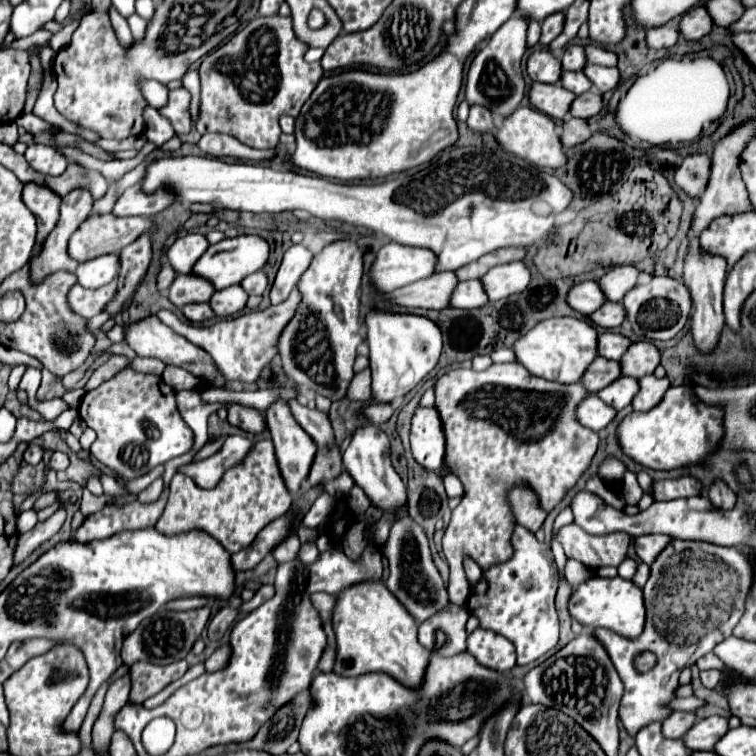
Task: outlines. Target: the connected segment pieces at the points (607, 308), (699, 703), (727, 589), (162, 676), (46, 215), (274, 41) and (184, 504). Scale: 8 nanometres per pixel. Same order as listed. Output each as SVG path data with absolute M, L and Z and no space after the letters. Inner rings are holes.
M608 301L598 311L594 311L590 315L590 319L604 329L614 329L614 327L620 327L626 321L626 311L624 311L622 303L610 303Z
M688 697L688 699L676 699L674 701L674 709L680 709L680 711L696 711L704 705L706 705L706 701L698 699L698 697Z
M674 541L670 543L650 565L650 579L644 585L644 603L646 603L646 627L644 633L636 639L624 639L616 635L614 631L598 629L592 631L592 635L606 647L606 653L610 653L610 659L624 683L624 695L620 701L618 717L628 731L630 737L634 737L646 723L654 723L654 719L664 721L672 709L670 701L676 697L678 685L678 675L684 667L690 667L712 651L720 641L732 635L734 625L740 621L744 613L744 599L748 595L752 581L752 565L744 553L740 553L734 547L718 547L712 543L702 543L702 541ZM640 651L652 651L658 657L658 663L652 671L648 673L638 673L632 665L634 655Z
M185 659L167 666L152 665L152 663L134 663L130 667L132 677L132 691L130 701L132 703L144 703L148 697L162 691L172 681L180 679L188 670L189 665Z
M26 183L22 189L22 199L24 199L26 207L38 219L38 241L34 247L34 253L36 253L40 249L40 243L46 239L46 235L58 223L60 197L54 191L50 191L50 187L42 187L38 183Z
M256 17L252 19L242 31L232 35L230 41L216 47L212 53L208 53L200 65L200 81L202 81L202 93L200 93L200 119L196 123L196 129L200 135L204 133L226 133L236 137L240 143L254 147L254 149L272 149L278 143L280 137L280 115L296 117L314 91L316 83L322 79L324 71L320 63L306 63L304 53L308 51L308 45L302 43L294 29L292 29L290 17Z
M272 439L256 441L240 465L226 469L222 479L212 489L198 487L190 477L176 473L170 483L170 497L162 517L156 523L156 529L164 535L182 533L188 529L204 529L216 537L226 551L236 553L248 547L260 529L270 521L284 515L290 509L292 495L286 491L276 457Z

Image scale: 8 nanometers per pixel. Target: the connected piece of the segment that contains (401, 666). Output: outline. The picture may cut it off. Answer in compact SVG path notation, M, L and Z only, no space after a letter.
M384 583L354 585L338 595L334 609L334 631L338 641L338 655L334 671L344 677L356 677L366 673L386 673L404 687L422 689L426 667L430 663L430 651L416 639L418 625L414 617L390 595Z

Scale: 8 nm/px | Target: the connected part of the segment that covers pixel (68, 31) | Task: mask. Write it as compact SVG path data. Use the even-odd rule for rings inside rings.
M70 21L70 23L64 25L64 29L62 29L60 33L54 33L54 35L52 35L52 49L54 49L54 51L64 49L64 47L70 43L70 37L72 37L72 33L74 33L76 27L78 27L78 21Z

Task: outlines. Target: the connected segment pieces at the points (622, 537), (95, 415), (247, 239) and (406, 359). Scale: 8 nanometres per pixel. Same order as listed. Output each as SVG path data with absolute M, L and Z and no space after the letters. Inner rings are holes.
M564 525L552 539L564 547L568 559L576 559L584 567L596 571L608 565L618 567L626 557L632 537L622 531L610 535L590 535L578 525Z
M130 367L94 391L88 391L78 413L86 425L98 433L90 453L100 463L120 473L122 479L140 477L152 467L188 453L194 441L192 429L182 421L182 415L176 409L174 389L168 387L162 377L134 373Z
M238 235L234 239L224 239L216 245L210 245L208 251L202 255L202 259L198 259L198 263L194 265L192 273L210 279L216 289L226 289L230 285L242 283L242 279L246 279L250 273L260 271L266 265L268 255L270 255L270 247L262 237L258 237L258 235Z
M370 309L370 313L366 315L366 329L374 401L386 403L396 397L404 397L438 365L442 353L442 331L428 317Z

